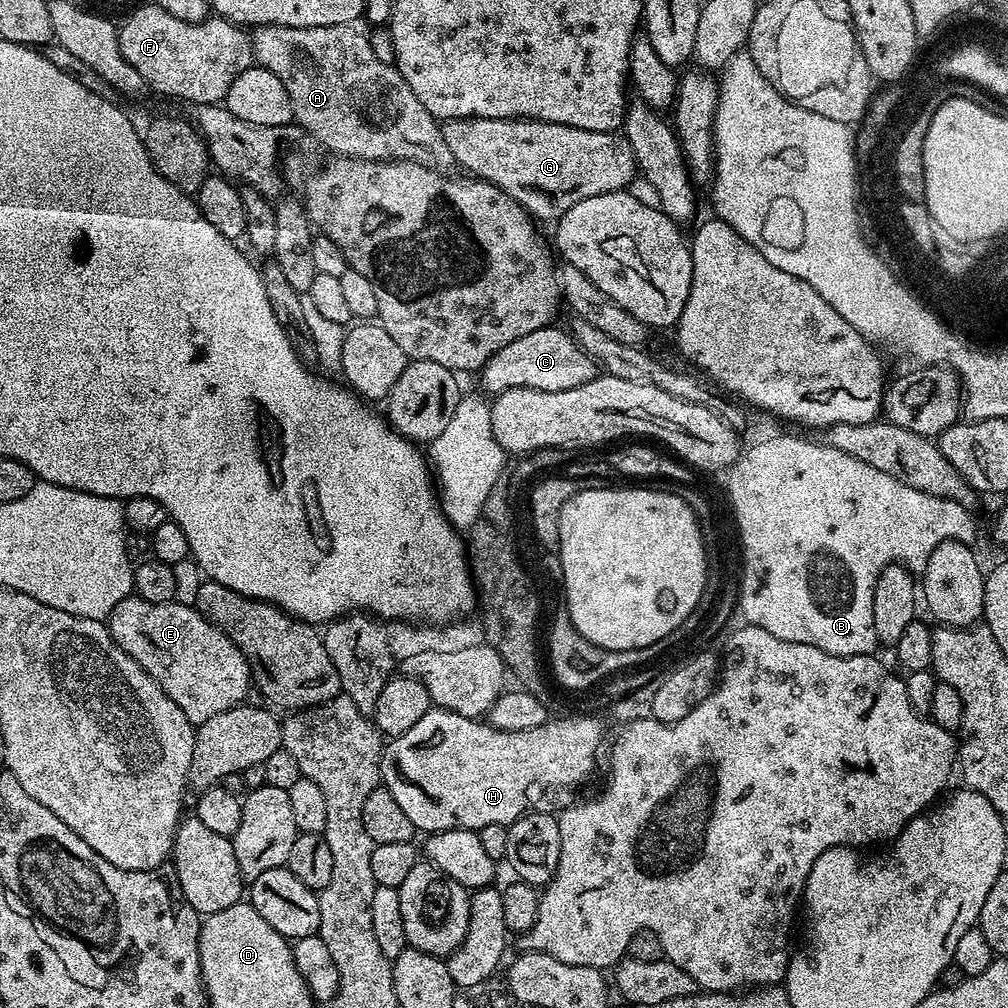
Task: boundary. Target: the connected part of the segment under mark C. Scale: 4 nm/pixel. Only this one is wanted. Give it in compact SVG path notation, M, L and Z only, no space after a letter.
M549 326L542 330L534 330L534 334L526 334L526 338L518 338L518 342L510 342L498 354L494 354L482 369L485 393L499 394L506 388L533 388L534 390L574 390L598 375L598 364L583 351L571 335L569 337L557 326Z

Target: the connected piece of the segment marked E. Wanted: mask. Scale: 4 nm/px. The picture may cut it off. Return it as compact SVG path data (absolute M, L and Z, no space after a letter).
M133 594L126 597L122 602L118 602L118 606L114 606L114 610L108 615L106 623L108 625L108 632L112 635L114 642L126 654L130 654L130 658L134 658L134 662L138 662L138 666L142 666L142 670L146 670L146 674L150 674L150 678L154 678L158 682L158 686L175 704L178 705L182 710L182 714L186 714L186 718L193 726L198 726L202 722L214 718L214 714L237 707L237 705L247 697L244 695L248 692L248 684L250 688L250 669L248 666L248 659L238 650L238 646L234 646L234 642L229 636L225 636L224 633L219 632L219 630L216 629L206 617L196 611L195 607L179 604L177 602L171 604L155 604L154 602L146 602L142 597Z

